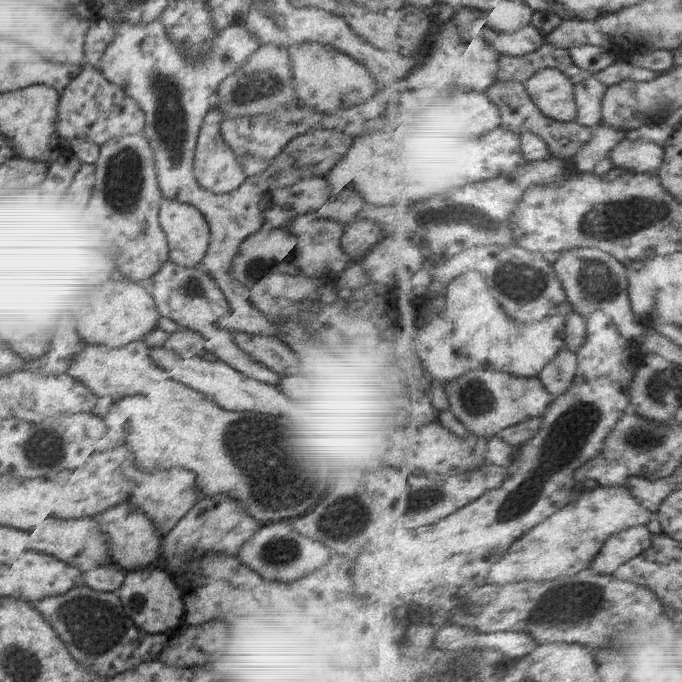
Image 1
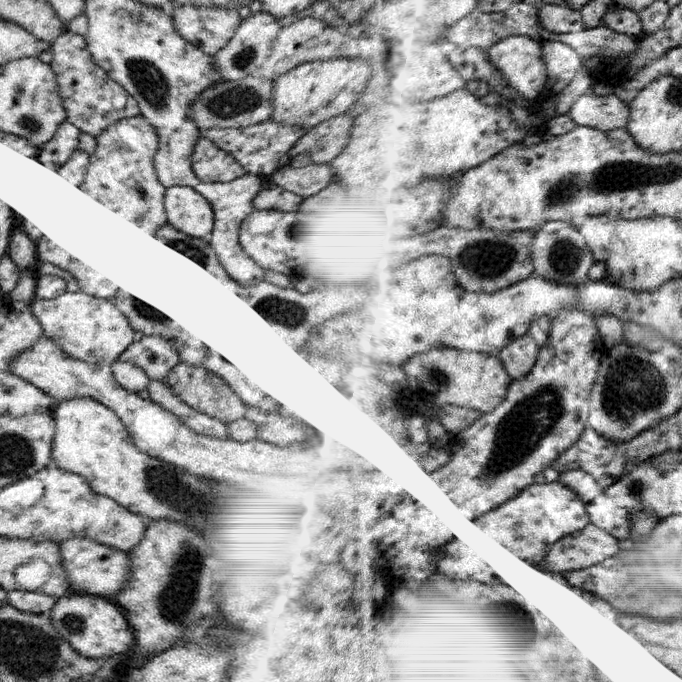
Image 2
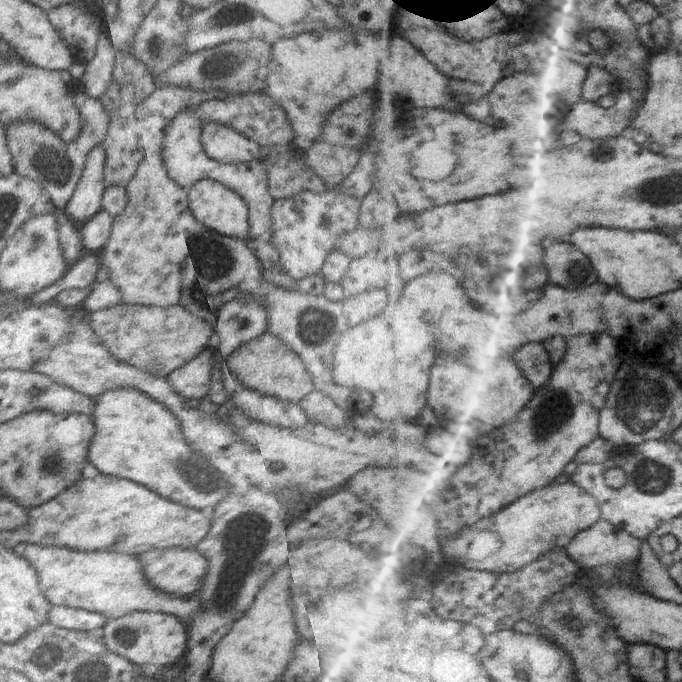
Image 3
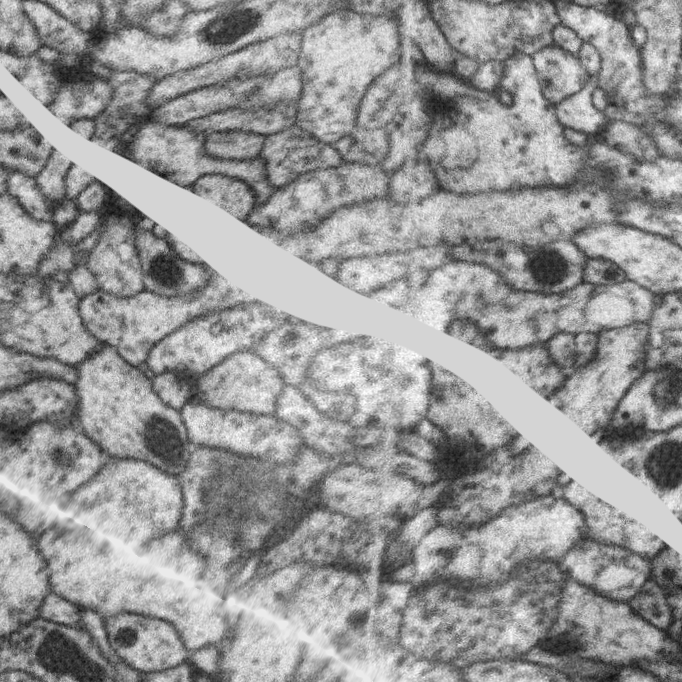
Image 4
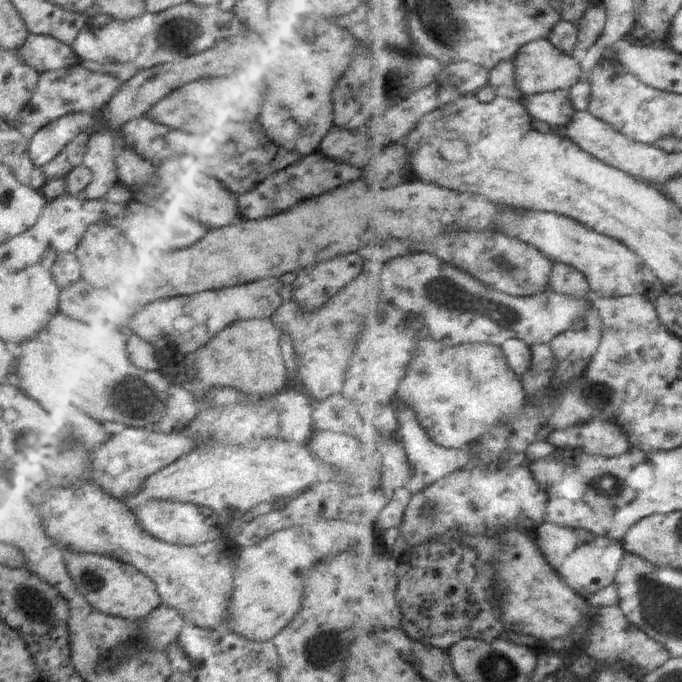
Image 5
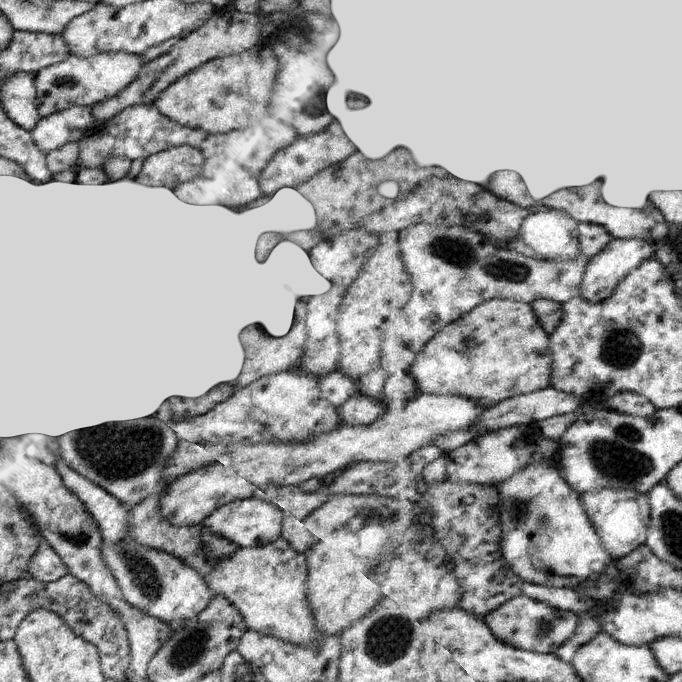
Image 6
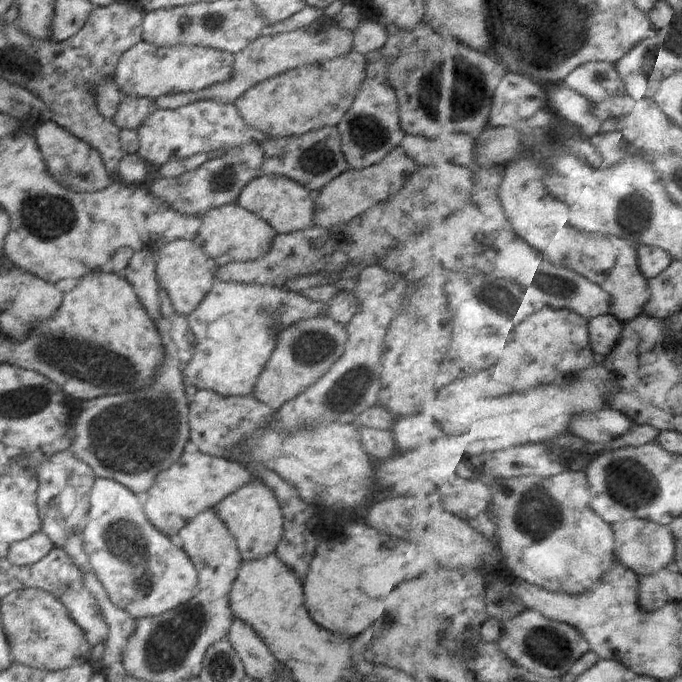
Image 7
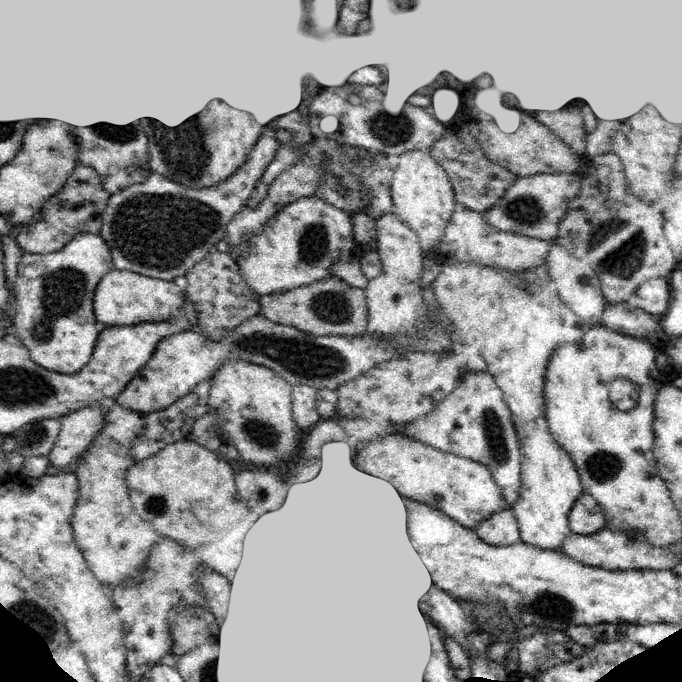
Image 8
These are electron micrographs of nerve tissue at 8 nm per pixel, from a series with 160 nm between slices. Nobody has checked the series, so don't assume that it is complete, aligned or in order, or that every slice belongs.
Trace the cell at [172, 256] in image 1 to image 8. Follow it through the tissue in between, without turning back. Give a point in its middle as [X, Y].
[423, 199]

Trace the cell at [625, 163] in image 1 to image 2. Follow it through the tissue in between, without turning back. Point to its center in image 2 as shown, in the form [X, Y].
[608, 114]

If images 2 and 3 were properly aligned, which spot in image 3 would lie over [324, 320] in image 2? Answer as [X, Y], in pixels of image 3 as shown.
[355, 332]

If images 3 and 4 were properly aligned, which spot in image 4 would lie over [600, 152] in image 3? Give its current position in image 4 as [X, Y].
[607, 154]

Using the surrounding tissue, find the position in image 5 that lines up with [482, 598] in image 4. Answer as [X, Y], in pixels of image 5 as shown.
[466, 577]

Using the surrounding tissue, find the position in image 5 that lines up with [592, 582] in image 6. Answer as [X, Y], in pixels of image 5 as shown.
[548, 628]

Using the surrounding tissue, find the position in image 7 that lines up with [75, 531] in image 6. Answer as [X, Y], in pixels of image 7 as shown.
[73, 512]

